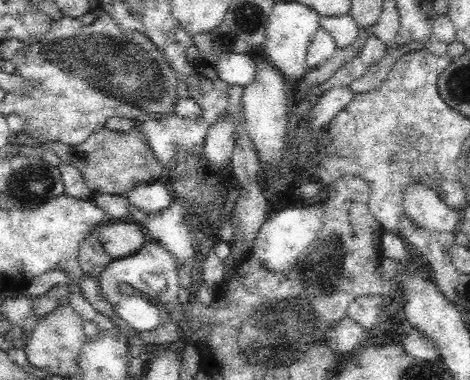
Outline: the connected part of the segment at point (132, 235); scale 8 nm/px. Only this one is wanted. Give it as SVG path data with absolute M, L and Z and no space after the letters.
M108 222L105 226L98 226L96 230L99 242L109 253L111 260L135 254L145 242L144 230L135 222Z

